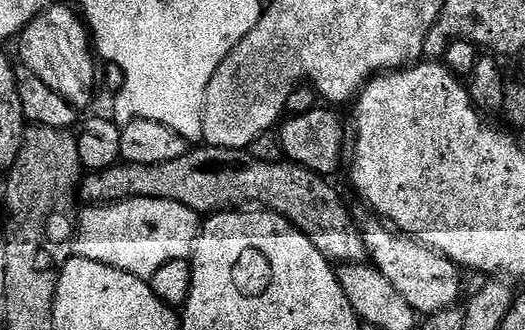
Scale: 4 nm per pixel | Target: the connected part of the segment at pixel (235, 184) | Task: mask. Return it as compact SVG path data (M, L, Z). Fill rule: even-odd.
M193 146L182 157L158 165L134 165L123 161L110 169L89 171L83 176L78 199L84 205L121 203L123 199L178 201L186 209L207 217L217 211L244 209L249 205L273 211L290 221L314 244L329 263L343 265L368 259L361 224L356 223L344 199L325 176L297 163L255 159L247 150Z

